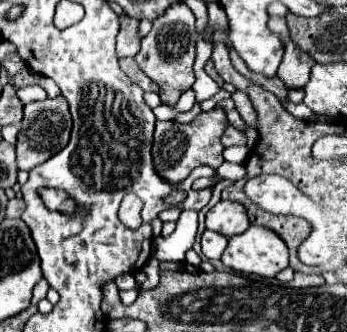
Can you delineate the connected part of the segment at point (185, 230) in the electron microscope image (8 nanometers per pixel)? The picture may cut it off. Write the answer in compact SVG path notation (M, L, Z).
M184 210L176 222L176 230L170 236L159 236L154 239L158 260L176 262L176 264L184 262L186 252L194 246L196 232L198 232L198 212L196 210Z

